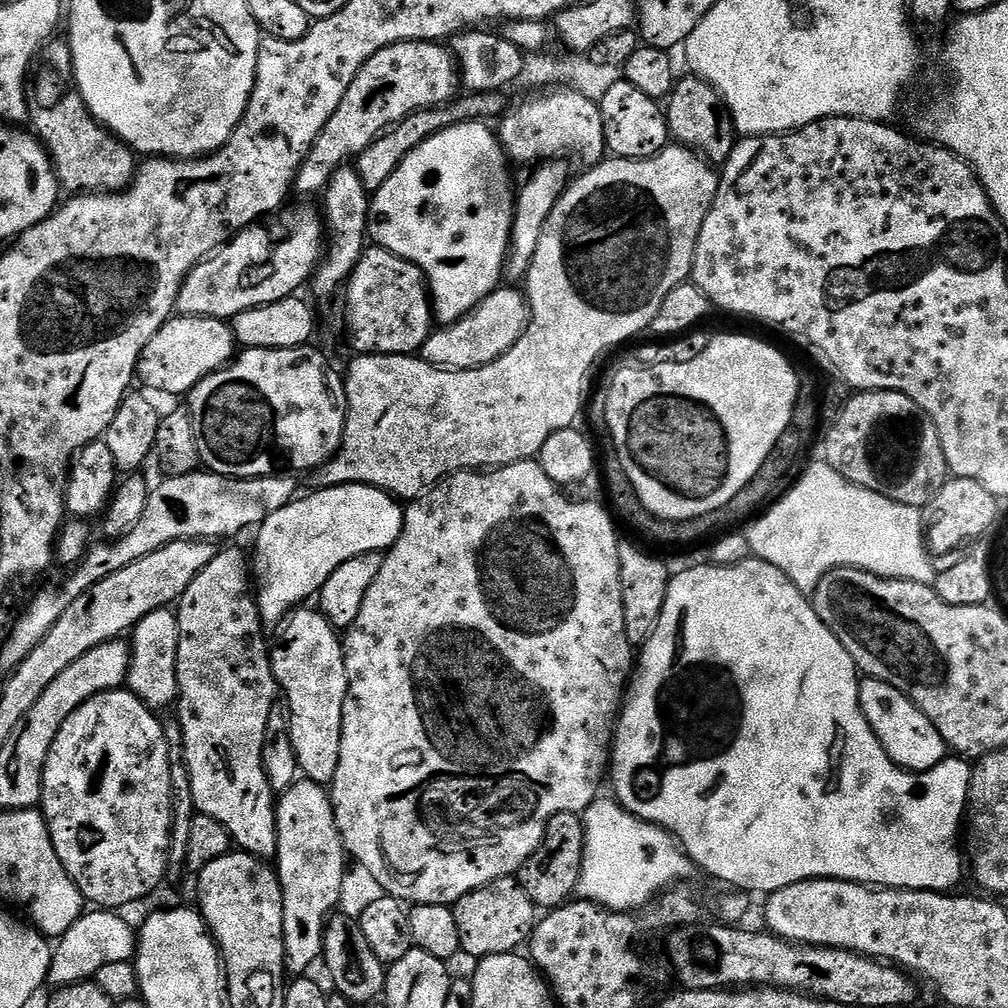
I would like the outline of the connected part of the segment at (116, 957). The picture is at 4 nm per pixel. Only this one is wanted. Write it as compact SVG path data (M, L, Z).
M112 910L85 911L84 915L78 918L78 922L74 922L74 926L70 926L70 930L66 930L66 934L59 937L52 953L52 965L48 971L47 983L52 984L52 986L63 986L65 984L88 982L95 977L98 970L102 970L102 966L110 966L110 962L131 961L136 954L138 936L134 928L131 928L120 916L123 915Z

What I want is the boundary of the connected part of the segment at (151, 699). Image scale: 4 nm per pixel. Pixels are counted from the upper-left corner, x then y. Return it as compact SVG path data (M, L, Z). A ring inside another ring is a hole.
M171 607L159 608L142 618L131 629L130 659L127 691L133 692L143 704L153 710L168 708L177 703L180 687L176 681L176 651L178 650L178 622Z

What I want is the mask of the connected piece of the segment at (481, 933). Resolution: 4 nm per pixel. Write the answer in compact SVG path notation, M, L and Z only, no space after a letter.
M505 878L487 884L485 888L466 894L452 908L454 922L458 922L460 947L465 953L483 958L503 952L516 952L519 944L527 945L536 927L538 909L520 888L515 879Z

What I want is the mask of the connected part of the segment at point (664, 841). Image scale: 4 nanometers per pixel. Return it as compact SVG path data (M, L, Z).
M597 798L589 808L584 809L582 819L584 821L584 861L580 871L580 881L576 887L579 899L589 900L591 904L599 904L601 908L608 908L612 912L635 913L651 905L661 893L679 885L676 884L679 880L686 879L691 872L694 872L692 859L676 843L672 833L665 832L656 824L648 824L644 820L639 820L637 816L630 815L615 799Z

